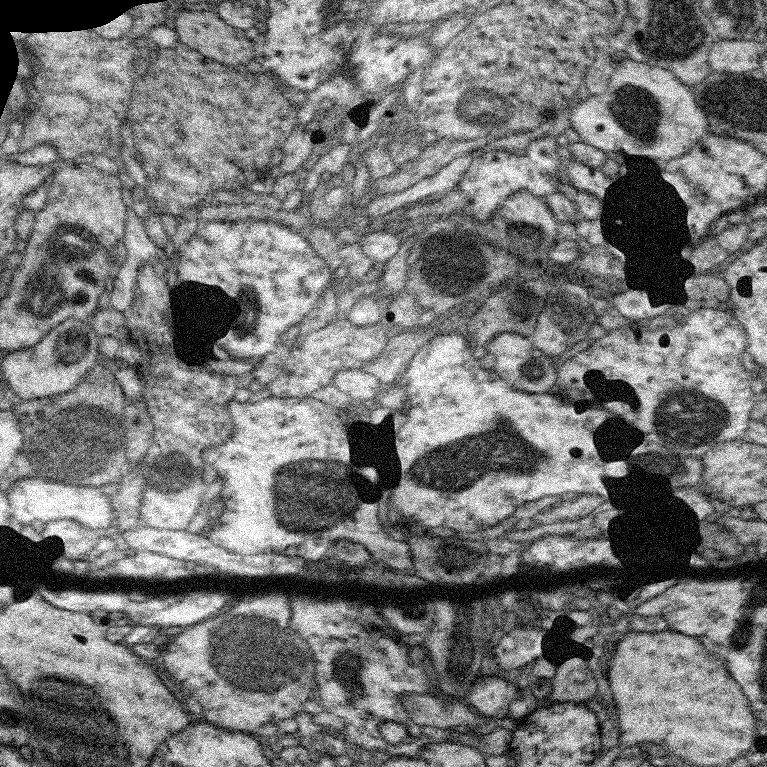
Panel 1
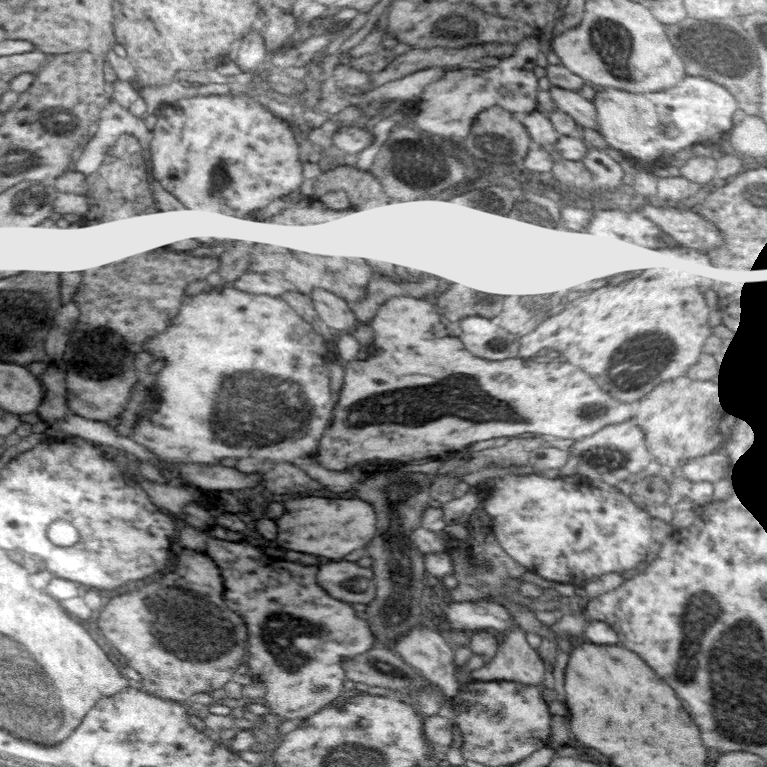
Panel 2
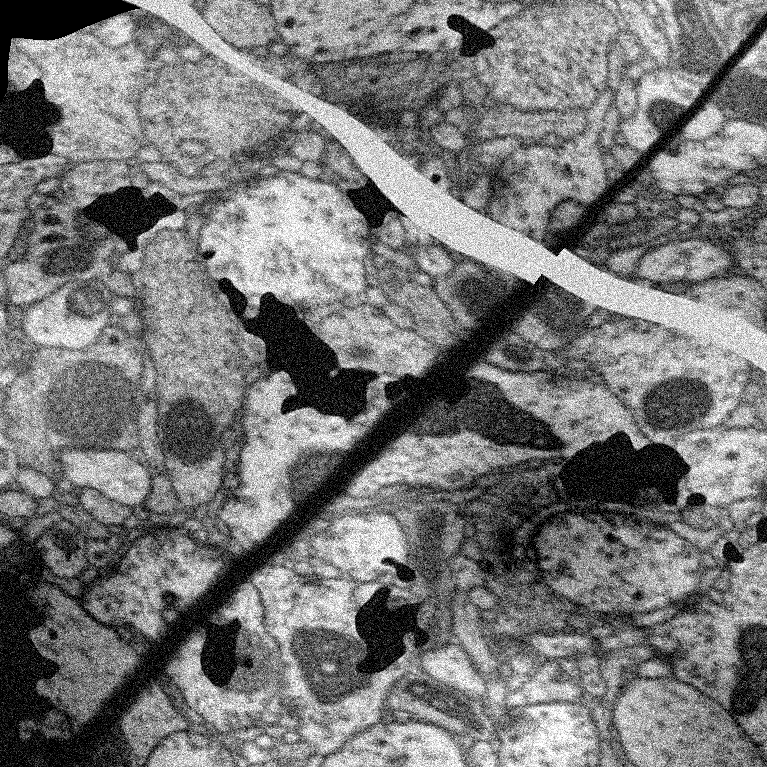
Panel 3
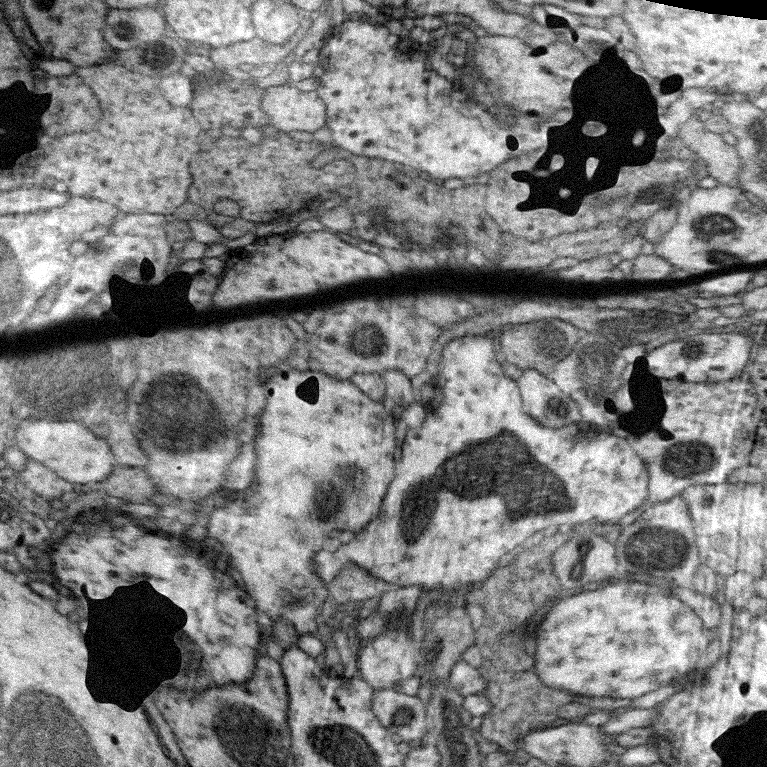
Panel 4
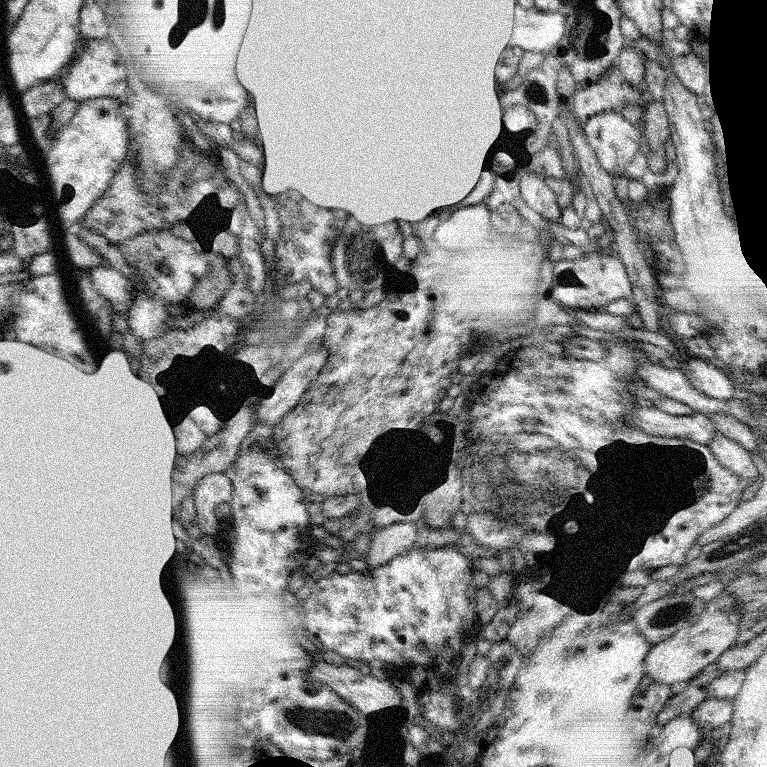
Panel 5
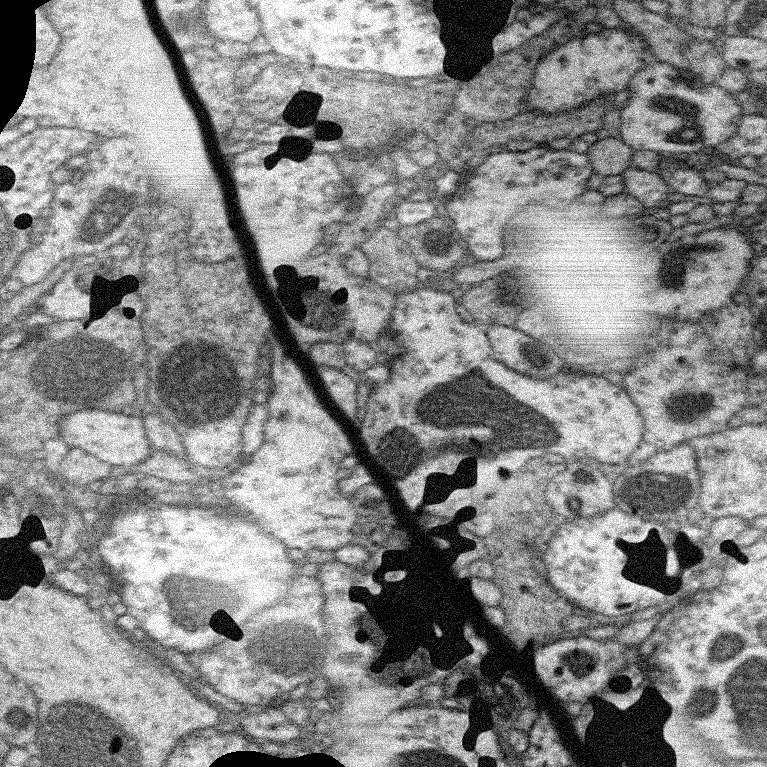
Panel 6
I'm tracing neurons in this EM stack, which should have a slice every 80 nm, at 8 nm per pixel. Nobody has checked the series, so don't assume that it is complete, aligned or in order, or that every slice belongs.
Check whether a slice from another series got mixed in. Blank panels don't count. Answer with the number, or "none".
5

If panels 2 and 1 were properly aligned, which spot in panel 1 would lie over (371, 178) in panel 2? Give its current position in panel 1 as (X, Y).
(400, 286)

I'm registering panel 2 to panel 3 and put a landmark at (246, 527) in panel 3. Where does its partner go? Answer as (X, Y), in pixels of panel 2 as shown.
(157, 452)

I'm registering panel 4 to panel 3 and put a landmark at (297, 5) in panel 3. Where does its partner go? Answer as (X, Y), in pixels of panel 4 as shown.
(344, 92)

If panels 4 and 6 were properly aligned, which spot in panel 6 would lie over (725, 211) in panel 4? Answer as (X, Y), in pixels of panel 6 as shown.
(668, 87)

